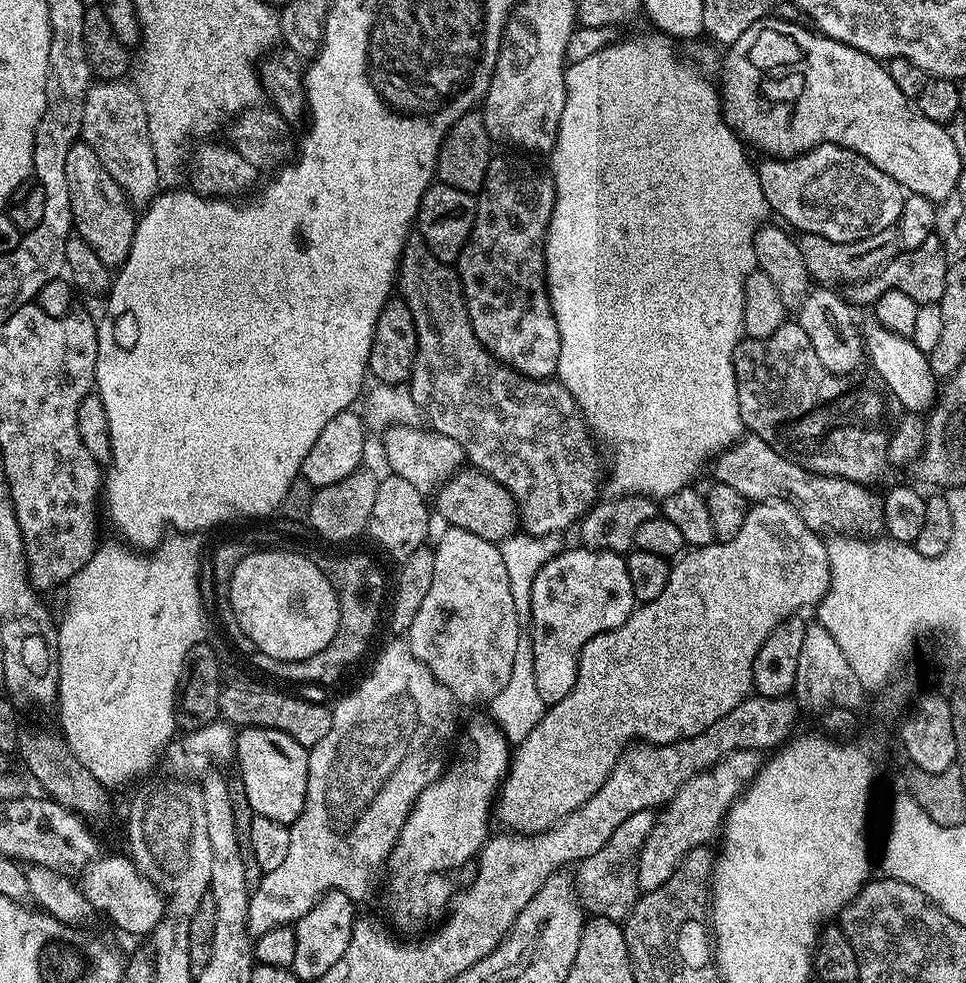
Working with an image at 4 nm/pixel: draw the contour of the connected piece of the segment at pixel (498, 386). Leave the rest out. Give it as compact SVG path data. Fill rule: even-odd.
M419 234L409 235L408 241L404 244L404 249L400 255L398 292L406 302L406 306L410 306L410 314L414 314L414 326L416 327L416 361L412 367L410 389L412 391L413 402L415 402L419 411L422 413L423 419L428 419L426 421L427 427L431 431L442 434L446 438L454 438L454 442L458 442L458 446L464 448L467 463L471 467L475 468L478 472L485 472L490 478L494 478L494 482L498 482L512 495L516 500L516 507L520 510L520 524L527 535L554 536L564 534L564 531L572 523L573 527L583 517L584 513L593 504L597 503L598 495L596 496L596 491L602 488L602 456L588 431L588 424L584 421L584 416L581 414L580 408L570 394L570 390L566 390L566 386L556 378L551 380L526 378L522 374L515 372L513 368L506 367L501 360L494 359L488 353L486 346L482 346L482 342L478 342L478 334L474 334L474 326L470 326L470 318L468 317L466 302L464 301L464 288L460 285L457 269L452 264L443 264L441 260L434 258L430 246L426 246L426 242Z

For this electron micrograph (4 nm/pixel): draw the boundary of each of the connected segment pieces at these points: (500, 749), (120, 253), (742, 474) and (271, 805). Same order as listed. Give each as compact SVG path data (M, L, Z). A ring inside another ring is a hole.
M487 719L485 720L486 721L480 720L477 722L477 724L472 724L468 728L468 748L470 751L472 751L472 760L453 759L451 763L445 767L443 776L439 776L434 783L432 783L430 786L426 786L426 790L422 790L422 794L418 794L418 798L412 803L410 814L406 818L406 822L398 834L398 842L394 845L391 854L388 856L388 863L386 865L386 880L388 876L388 912L390 915L392 915L393 921L391 920L391 923L395 925L397 929L400 927L404 932L418 931L419 928L423 926L424 920L430 919L431 916L438 915L437 917L439 917L441 913L443 913L445 909L449 907L450 901L454 895L454 888L451 888L451 886L448 885L448 880L446 877L439 876L439 872L452 872L455 870L455 868L462 867L463 864L470 863L469 865L471 865L473 861L479 857L480 850L483 848L485 840L487 840L490 835L490 829L488 829L488 819L490 821L493 819L494 801L497 799L500 785L504 783L504 777L508 774L508 765L510 763L510 745L508 743L508 739L504 737L504 733L500 731L499 727L497 727L495 723L489 722Z
M77 142L70 146L66 153L66 183L70 189L70 210L75 235L81 236L102 258L109 270L119 269L130 254L130 242L134 242L137 213L128 203L126 194L110 174L106 174L106 166L98 162L98 154L90 150L90 146Z
M751 434L741 436L731 448L725 448L715 457L715 464L715 483L734 486L749 502L785 500L814 533L876 538L884 532L884 502L879 491L872 492L876 490L837 476L807 472L782 458L774 446L766 446L762 438Z
M240 728L236 734L235 767L240 767L238 783L244 787L246 798L250 802L253 813L262 818L270 818L279 824L292 825L302 814L302 806L306 802L306 782L308 781L309 749L302 747L290 734L282 734L282 730L269 728Z

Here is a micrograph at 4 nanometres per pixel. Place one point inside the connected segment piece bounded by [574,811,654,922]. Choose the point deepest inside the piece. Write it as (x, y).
(607, 882)

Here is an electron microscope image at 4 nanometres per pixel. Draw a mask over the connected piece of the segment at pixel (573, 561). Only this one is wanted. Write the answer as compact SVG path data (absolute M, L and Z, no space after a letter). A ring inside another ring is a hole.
M575 546L565 547L557 552L538 574L530 590L530 635L532 653L534 654L534 683L538 686L538 695L545 706L562 702L574 690L574 682L578 678L578 662L582 648L590 638L603 632L620 628L630 618L632 609L638 602L634 598L634 589L630 586L630 574L626 570L626 559L619 552L603 552L593 548Z

